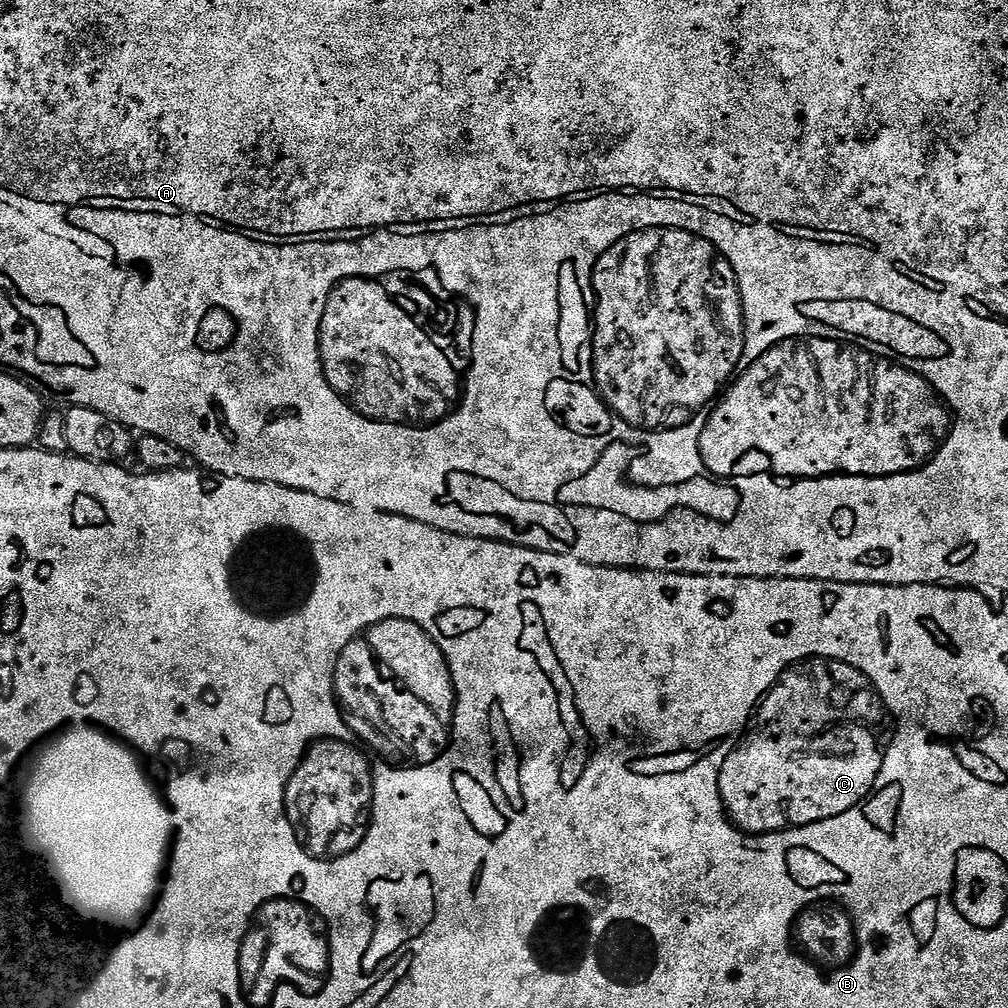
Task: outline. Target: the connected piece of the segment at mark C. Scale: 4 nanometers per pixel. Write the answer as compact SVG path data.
M808 652L804 656L796 656L796 660L788 660L776 676L752 700L752 708L748 708L748 716L744 716L744 728L740 728L740 736L732 740L732 748L728 748L728 756L720 760L720 772L716 772L716 796L720 796L720 812L724 816L728 828L744 836L745 842L755 846L768 840L768 836L788 836L788 832L804 832L804 828L816 828L816 824L828 824L828 820L840 820L840 816L848 816L848 812L856 812L856 808L864 808L872 796L876 796L880 788L880 776L884 776L884 768L888 768L888 756L892 756L892 748L900 744L900 716L892 712L892 704L888 704L888 696L880 692L880 684L860 668L860 664L852 664L852 660L844 660L844 656L828 656L828 652Z

